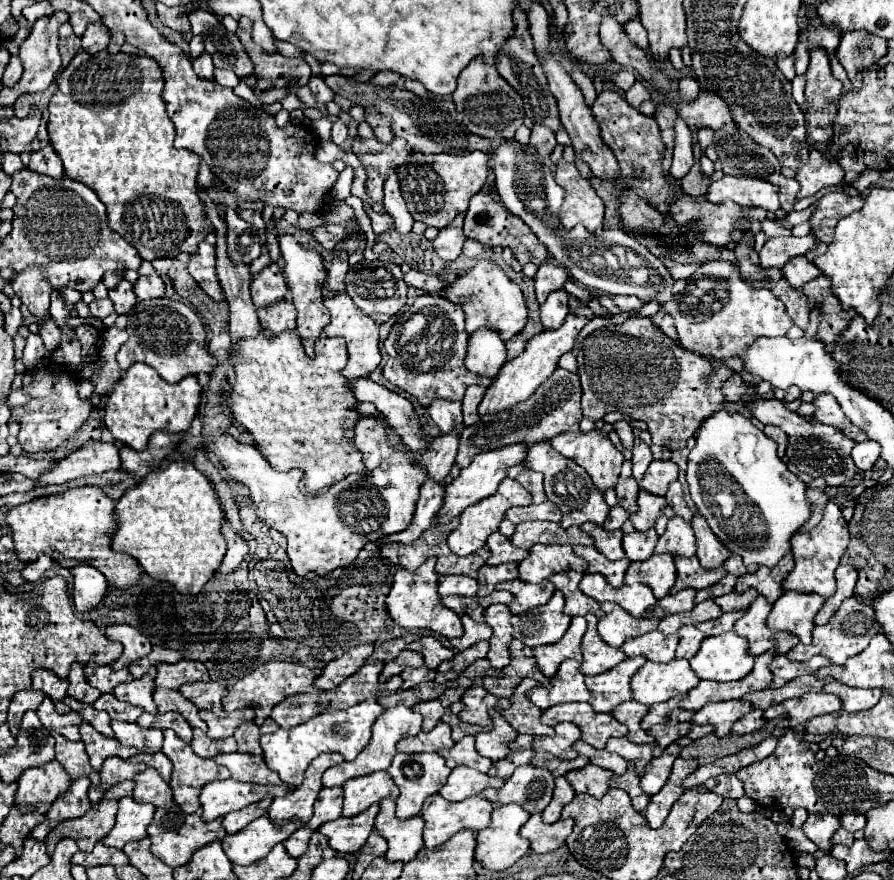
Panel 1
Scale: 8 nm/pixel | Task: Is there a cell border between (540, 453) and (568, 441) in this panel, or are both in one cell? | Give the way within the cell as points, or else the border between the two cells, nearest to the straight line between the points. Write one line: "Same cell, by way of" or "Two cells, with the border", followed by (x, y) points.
Two cells, with the border (547, 441), (558, 452), (558, 455), (564, 456), (582, 466), (594, 480), (595, 486), (603, 493)

